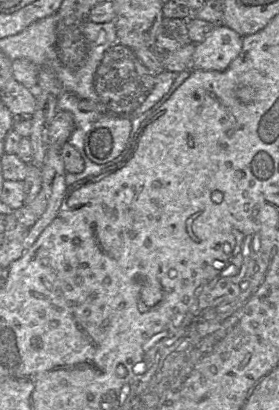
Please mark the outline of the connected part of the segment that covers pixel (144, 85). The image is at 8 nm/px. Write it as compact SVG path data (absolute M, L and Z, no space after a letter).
M120 43L110 46L103 54L94 74L94 88L109 114L131 114L150 94L157 74L153 74L135 56L134 50Z

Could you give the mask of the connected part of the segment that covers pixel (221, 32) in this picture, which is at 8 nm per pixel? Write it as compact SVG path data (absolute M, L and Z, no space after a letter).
M215 24L204 40L197 43L192 69L222 71L238 56L242 37L223 24Z

